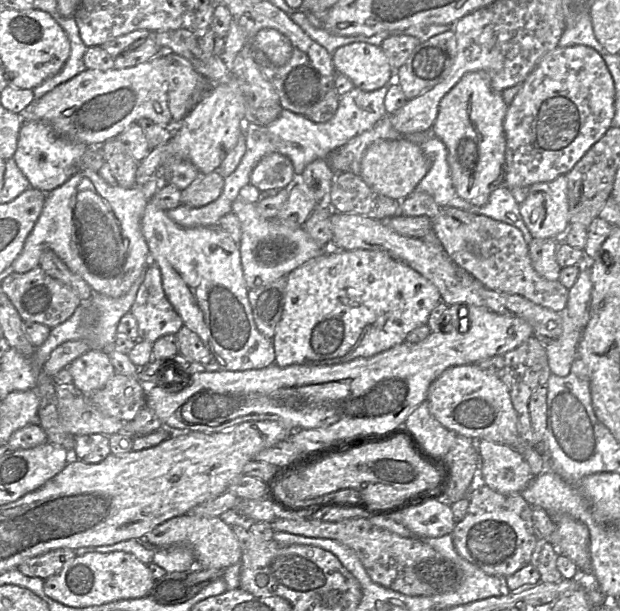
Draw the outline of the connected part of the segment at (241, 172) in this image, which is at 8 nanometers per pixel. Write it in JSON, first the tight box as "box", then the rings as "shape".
{"box":[167,85,389,228],"shape":[[[385,85],[371,92],[354,87],[347,94],[340,96],[335,115],[325,123],[315,123],[306,116],[286,109],[283,109],[278,118],[268,125],[244,123],[246,152],[236,169],[225,177],[220,196],[215,201],[201,207],[180,205],[167,210],[167,215],[176,224],[185,228],[218,225],[220,218],[232,211],[232,204],[239,198],[239,191],[249,184],[253,168],[265,155],[276,152],[287,156],[293,164],[295,175],[302,175],[308,164],[316,159],[327,159],[332,152],[372,128],[387,115],[384,101],[389,86]]]}

